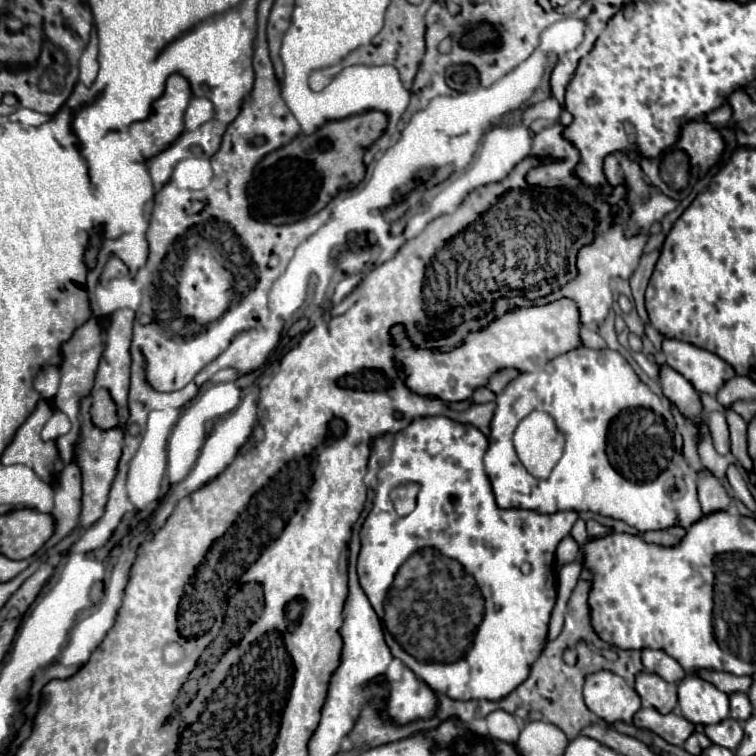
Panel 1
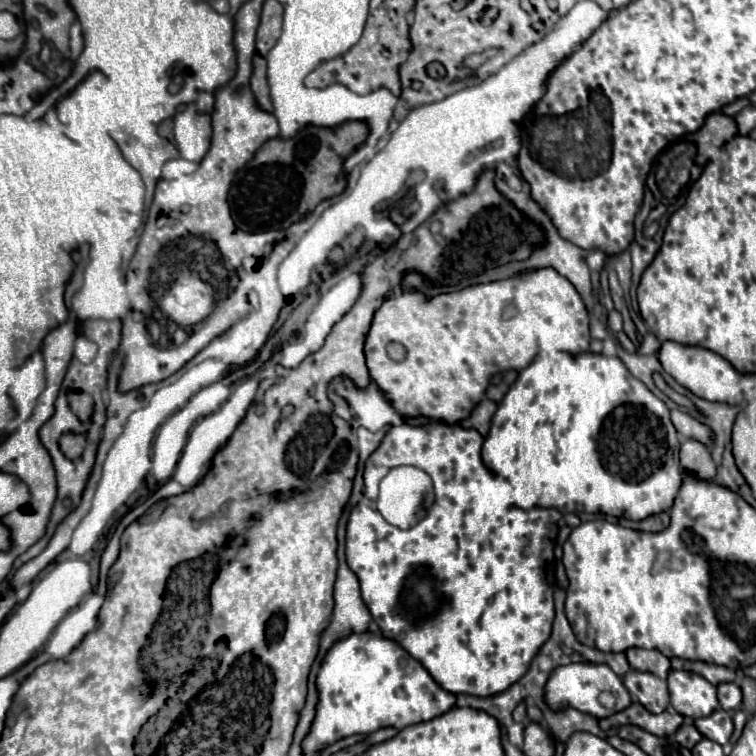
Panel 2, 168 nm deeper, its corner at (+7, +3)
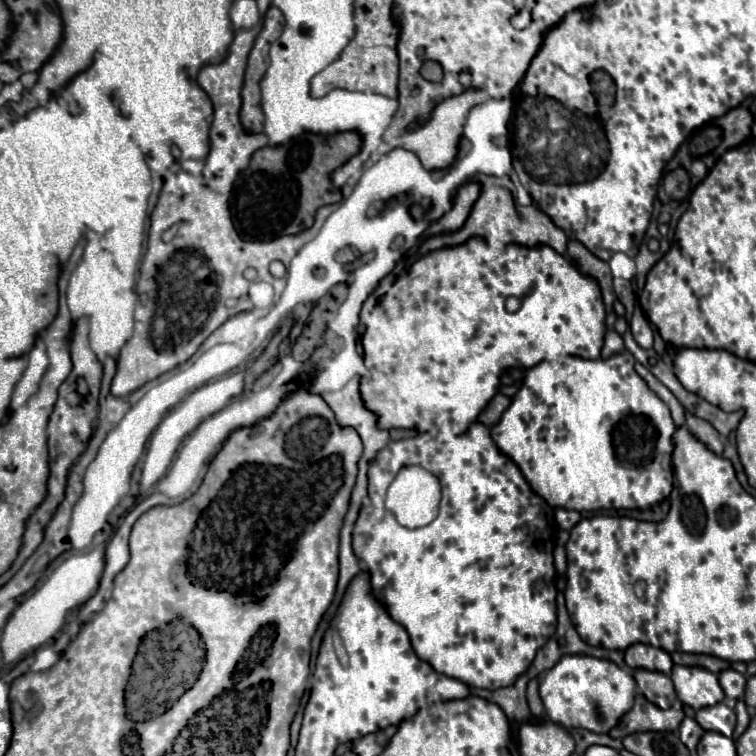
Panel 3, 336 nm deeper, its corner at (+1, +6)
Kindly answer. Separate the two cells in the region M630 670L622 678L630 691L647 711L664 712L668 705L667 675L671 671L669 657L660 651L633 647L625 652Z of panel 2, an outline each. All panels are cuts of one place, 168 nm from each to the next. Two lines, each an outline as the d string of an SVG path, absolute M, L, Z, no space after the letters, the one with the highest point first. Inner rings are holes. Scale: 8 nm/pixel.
M633 647L625 652L630 668L642 672L653 673L660 679L667 679L671 671L669 657L660 651Z
M630 669L622 678L627 691L630 691L647 711L654 714L664 712L668 705L666 681L649 672Z

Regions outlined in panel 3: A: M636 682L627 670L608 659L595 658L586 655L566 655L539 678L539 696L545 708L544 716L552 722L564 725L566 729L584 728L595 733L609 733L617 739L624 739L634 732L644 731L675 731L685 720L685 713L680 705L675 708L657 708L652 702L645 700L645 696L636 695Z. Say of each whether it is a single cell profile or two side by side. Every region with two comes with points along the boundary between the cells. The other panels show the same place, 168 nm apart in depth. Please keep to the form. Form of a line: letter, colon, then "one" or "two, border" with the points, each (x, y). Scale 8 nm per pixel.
A: two, border (635, 694), (632, 705), (619, 718), (609, 733)

